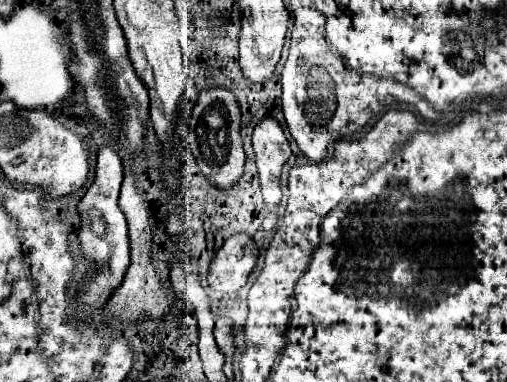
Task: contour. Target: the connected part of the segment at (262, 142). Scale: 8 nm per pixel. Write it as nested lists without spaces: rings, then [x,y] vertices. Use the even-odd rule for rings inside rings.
[[[264,118],[256,128],[254,128],[254,134],[252,134],[252,146],[254,146],[254,154],[256,154],[256,166],[258,166],[258,176],[260,176],[260,190],[262,190],[262,196],[264,196],[264,202],[266,198],[282,198],[282,192],[280,192],[280,174],[282,174],[282,166],[286,164],[286,160],[290,158],[292,150],[290,150],[290,144],[284,136],[284,130],[280,128],[280,124],[274,120],[274,118]]]

